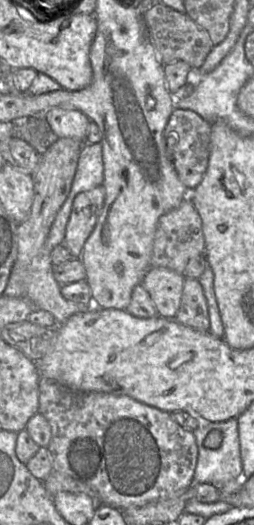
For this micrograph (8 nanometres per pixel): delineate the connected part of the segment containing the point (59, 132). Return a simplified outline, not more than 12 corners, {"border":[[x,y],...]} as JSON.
{"border":[[52,108],[44,119],[55,138],[84,142],[90,120]]}

